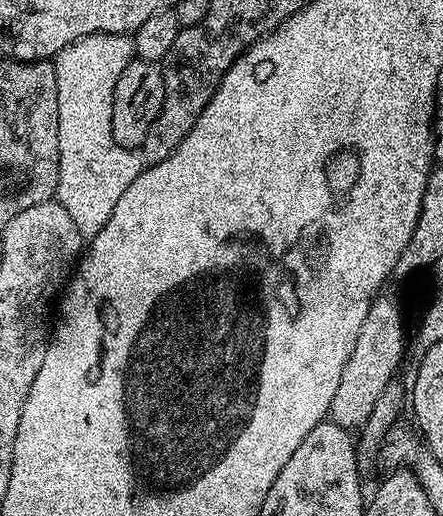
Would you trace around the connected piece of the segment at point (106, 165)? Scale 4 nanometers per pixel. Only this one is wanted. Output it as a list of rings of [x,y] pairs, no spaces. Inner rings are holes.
[[[92,33],[89,37],[70,43],[54,58],[58,83],[58,187],[55,200],[66,207],[70,219],[78,223],[78,231],[91,239],[102,231],[110,219],[122,191],[146,168],[146,162],[136,149],[122,147],[112,134],[112,104],[118,75],[134,57],[134,41],[122,33]]]

